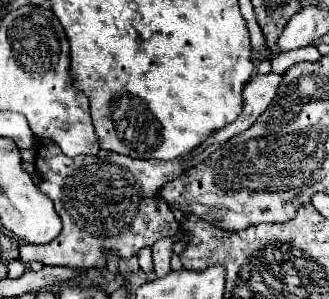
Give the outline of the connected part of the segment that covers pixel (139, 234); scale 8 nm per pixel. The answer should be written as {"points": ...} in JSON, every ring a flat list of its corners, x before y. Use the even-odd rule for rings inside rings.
{"points":[[42,140,38,154,36,154,36,168,42,176,40,190,50,196,54,202,54,208,62,220,62,232,56,240,36,246,36,244,24,244,20,246,20,262,40,262,44,266,70,266,70,268,104,268,106,266,106,250,116,252,120,258,130,258,138,254,142,248,152,246,156,240,172,236,178,232,178,222,170,210,170,206,156,198,158,190,178,178,186,172,186,166,182,158,172,162,156,162,156,160,134,160,128,156,120,156,114,152,108,152,106,158,96,156,66,156,60,152,58,144,52,140]]}

